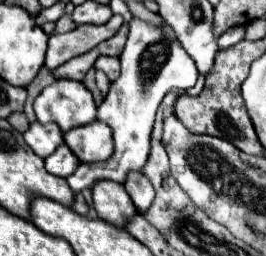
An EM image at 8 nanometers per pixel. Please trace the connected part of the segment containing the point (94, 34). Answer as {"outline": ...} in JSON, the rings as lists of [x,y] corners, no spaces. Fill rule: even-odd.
{"outline":[[[113,16],[107,24],[103,26],[79,26],[67,34],[53,34],[49,36],[49,48],[47,48],[47,58],[45,66],[55,70],[67,60],[81,56],[89,50],[93,50],[99,42],[111,38],[119,26],[123,24],[121,16]]]}

